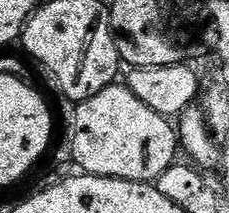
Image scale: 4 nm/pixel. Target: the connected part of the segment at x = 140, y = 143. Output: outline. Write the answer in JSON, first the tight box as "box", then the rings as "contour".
{"box":[72,85,180,184],"contour":[[[115,85],[96,93],[96,97],[88,97],[88,101],[74,107],[76,115],[76,134],[72,144],[72,159],[87,175],[100,177],[116,177],[124,181],[153,184],[171,167],[180,155],[180,140],[175,127],[167,116],[156,113],[156,109],[148,109],[136,93],[132,93],[125,85]]]}

